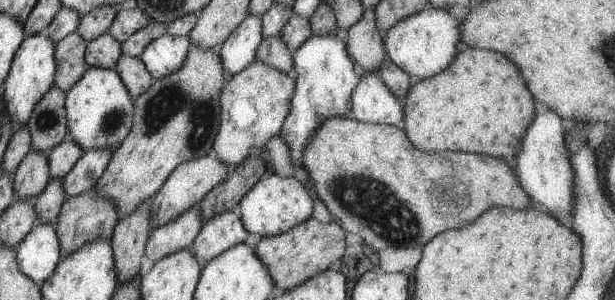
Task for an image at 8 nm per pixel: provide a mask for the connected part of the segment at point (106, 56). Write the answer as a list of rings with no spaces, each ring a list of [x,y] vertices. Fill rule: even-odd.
[[[107,31],[86,45],[85,61],[88,67],[115,69],[123,55],[120,43]]]

